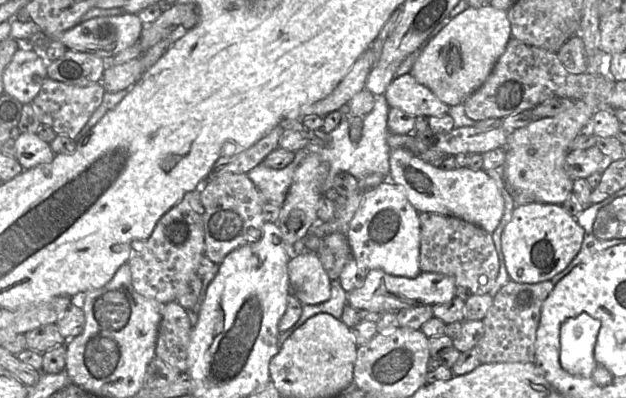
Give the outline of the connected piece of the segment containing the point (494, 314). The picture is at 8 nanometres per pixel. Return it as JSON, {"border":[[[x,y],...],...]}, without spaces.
{"border":[[[552,280],[539,283],[510,281],[493,297],[492,306],[482,320],[484,334],[476,349],[481,364],[535,363],[535,342],[544,301],[556,284]]]}

